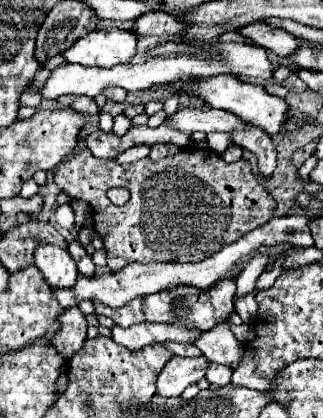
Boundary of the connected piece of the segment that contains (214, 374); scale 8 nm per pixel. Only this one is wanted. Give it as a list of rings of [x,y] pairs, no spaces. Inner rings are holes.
[[[210,363],[208,373],[206,373],[206,379],[208,379],[208,383],[210,383],[210,385],[224,387],[224,385],[228,385],[228,383],[230,383],[230,377],[232,377],[232,369],[230,369],[230,367]]]

